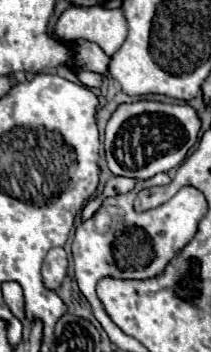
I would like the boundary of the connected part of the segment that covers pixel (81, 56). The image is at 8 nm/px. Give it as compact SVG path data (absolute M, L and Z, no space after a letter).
M77 39L71 45L71 49L73 49L73 63L71 63L73 73L79 73L79 71L93 71L99 75L107 73L109 57L97 43Z

